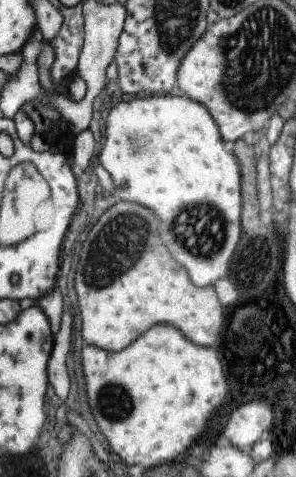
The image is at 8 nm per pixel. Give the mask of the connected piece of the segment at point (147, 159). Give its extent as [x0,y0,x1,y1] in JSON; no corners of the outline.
[100,94,242,288]

